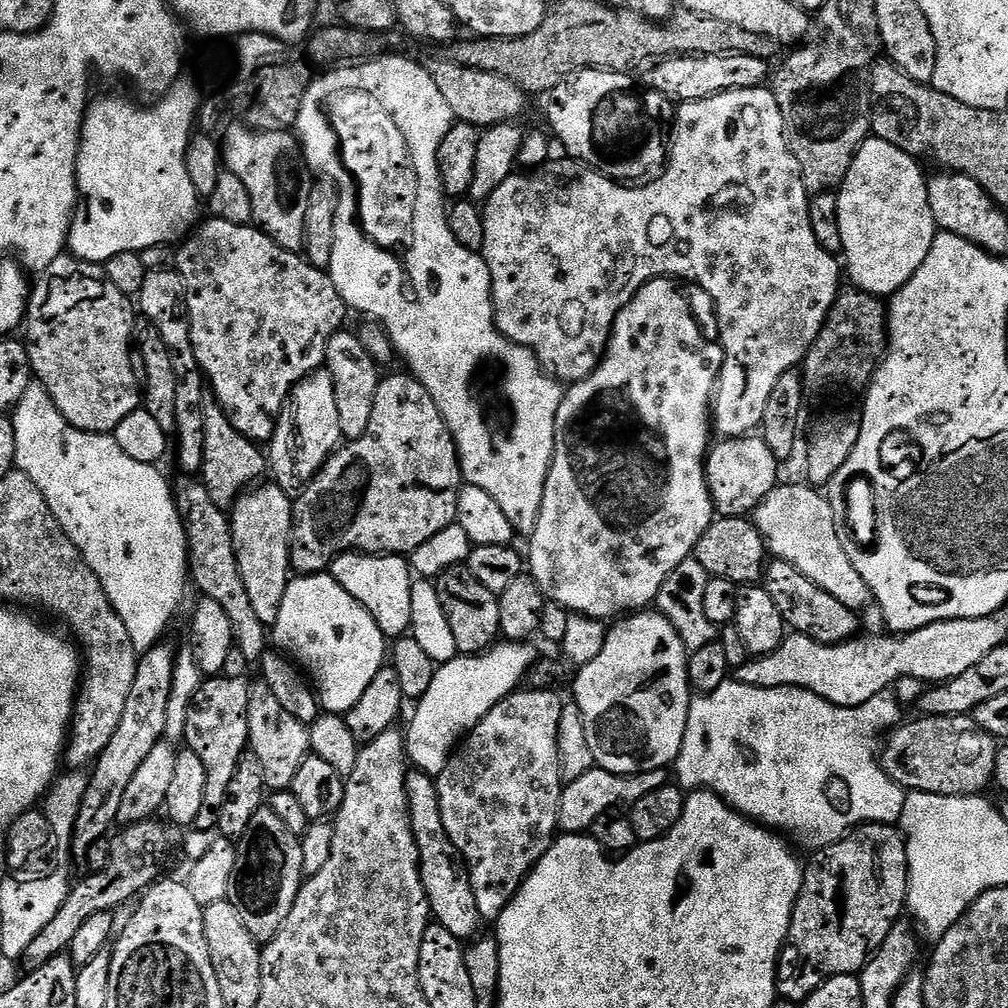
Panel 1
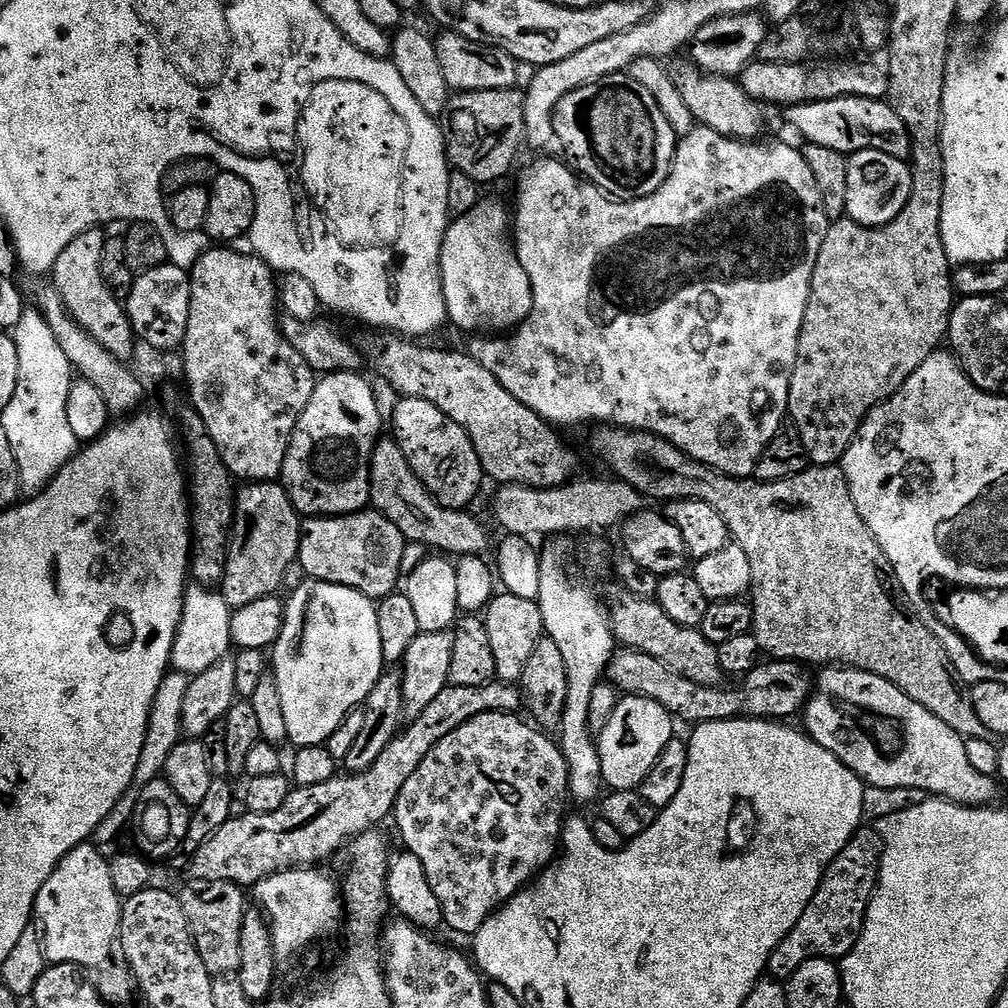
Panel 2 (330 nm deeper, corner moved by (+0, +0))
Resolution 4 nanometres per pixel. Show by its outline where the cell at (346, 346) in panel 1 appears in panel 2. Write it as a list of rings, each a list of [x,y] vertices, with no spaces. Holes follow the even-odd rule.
[[[392,438],[376,441],[370,470],[371,507],[385,516],[403,534],[405,541],[423,544],[425,549],[453,557],[484,556],[488,548],[488,532],[471,516],[471,511],[458,508],[444,508],[428,492],[428,487],[414,474],[406,454],[402,454],[399,444]]]

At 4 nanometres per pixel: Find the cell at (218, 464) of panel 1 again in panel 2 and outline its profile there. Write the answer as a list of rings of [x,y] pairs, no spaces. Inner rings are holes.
[[[248,482],[237,491],[226,578],[218,589],[229,608],[250,606],[250,602],[258,602],[258,598],[275,596],[281,591],[279,588],[300,555],[301,523],[302,517],[292,505],[283,483]]]

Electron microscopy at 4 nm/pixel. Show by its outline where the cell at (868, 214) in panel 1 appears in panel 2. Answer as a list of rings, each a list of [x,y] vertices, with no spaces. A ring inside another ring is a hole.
[[[862,150],[848,156],[848,177],[846,178],[847,219],[867,228],[881,228],[894,222],[902,214],[902,206],[910,198],[912,169],[907,163],[878,150]]]

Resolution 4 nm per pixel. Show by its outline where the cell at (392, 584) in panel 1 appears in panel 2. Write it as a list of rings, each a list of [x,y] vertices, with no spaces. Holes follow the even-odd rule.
[[[375,510],[355,512],[349,516],[318,516],[308,518],[300,525],[300,555],[299,567],[304,567],[304,576],[313,580],[330,582],[338,586],[346,586],[358,590],[374,602],[379,602],[391,592],[397,591],[396,584],[402,580],[402,554],[406,545],[404,536],[390,522]]]

